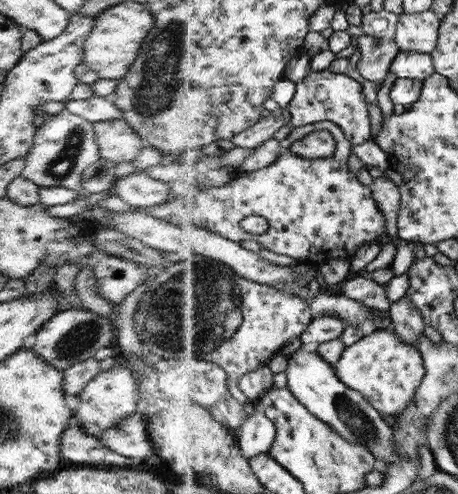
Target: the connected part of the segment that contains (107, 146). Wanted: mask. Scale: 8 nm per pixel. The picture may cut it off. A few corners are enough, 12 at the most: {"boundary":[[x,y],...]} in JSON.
{"boundary":[[124,119],[93,123],[100,158],[135,160],[144,142]]}

